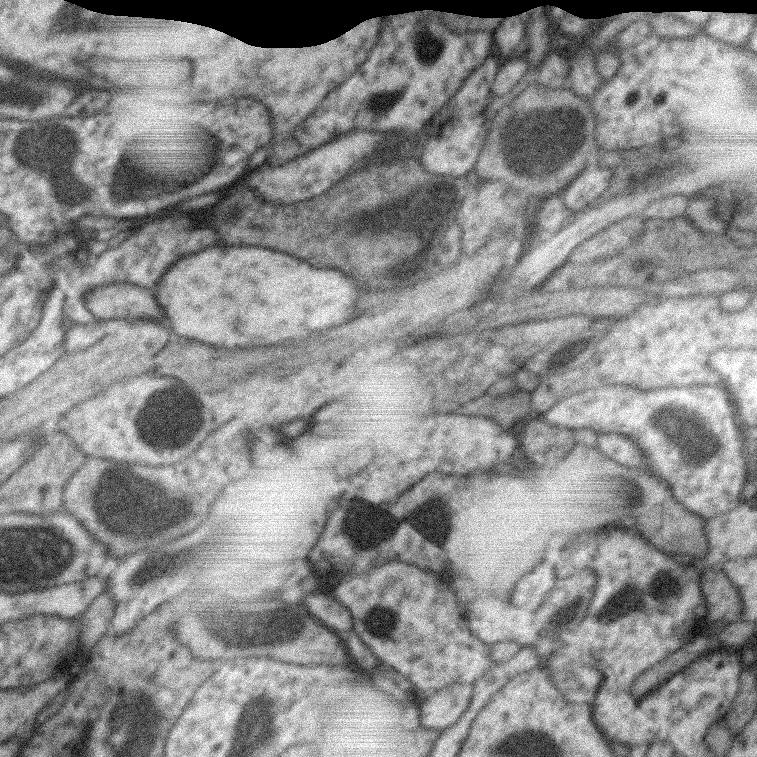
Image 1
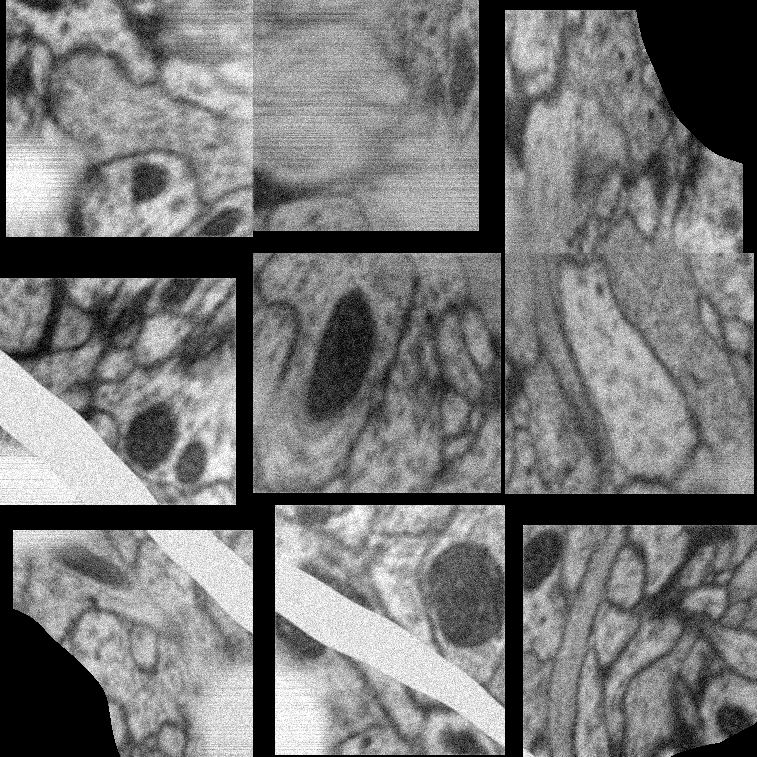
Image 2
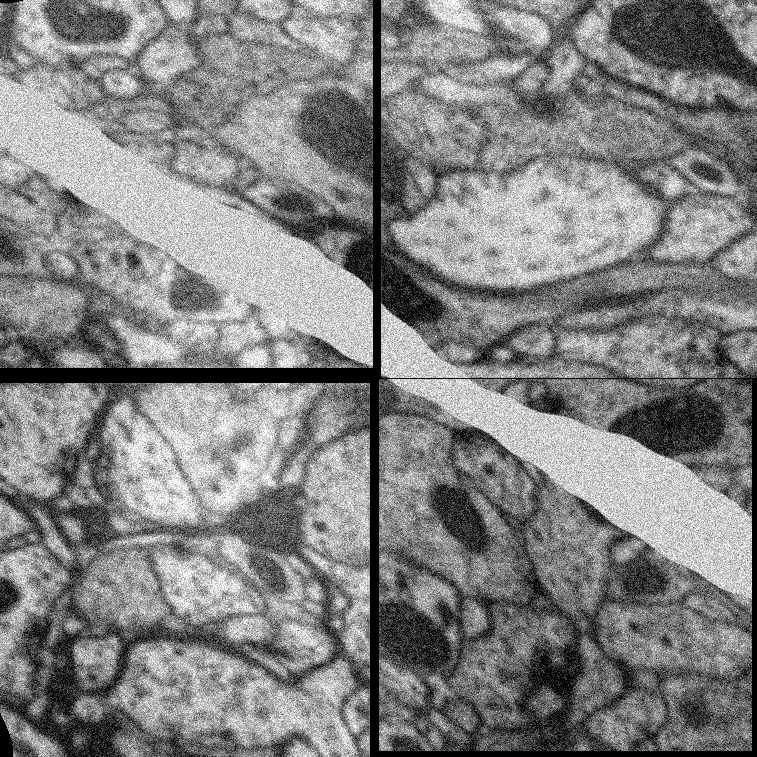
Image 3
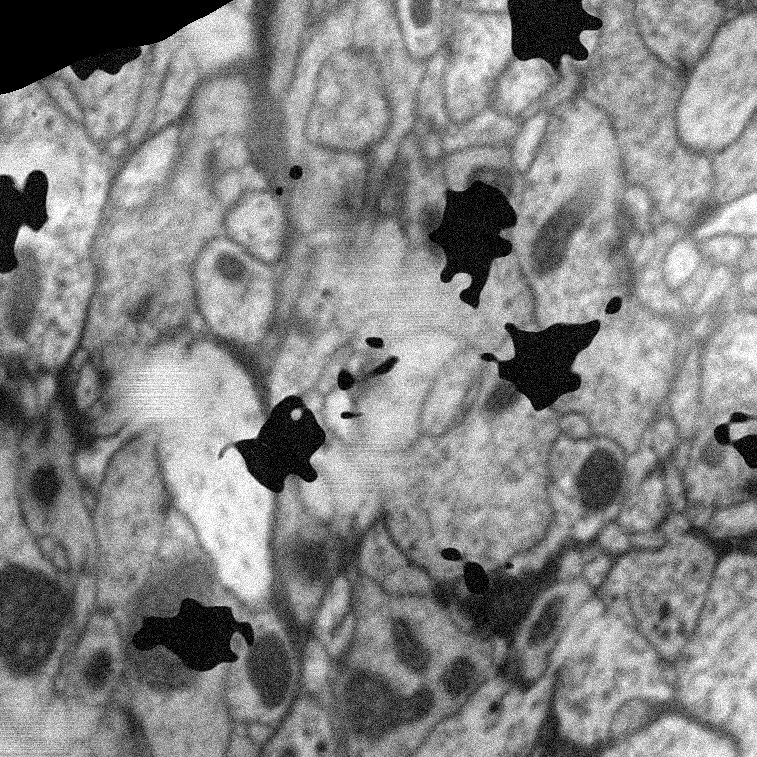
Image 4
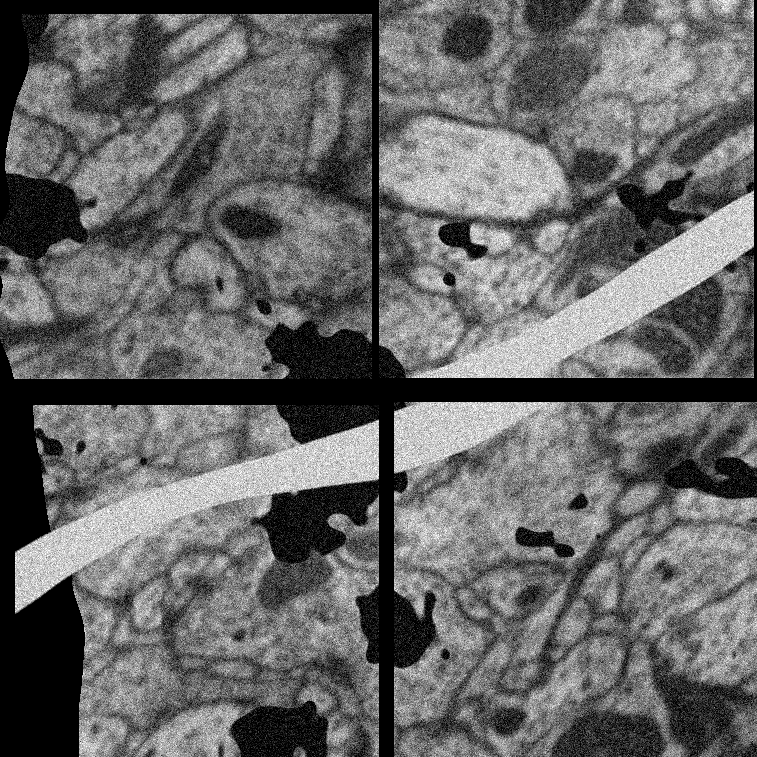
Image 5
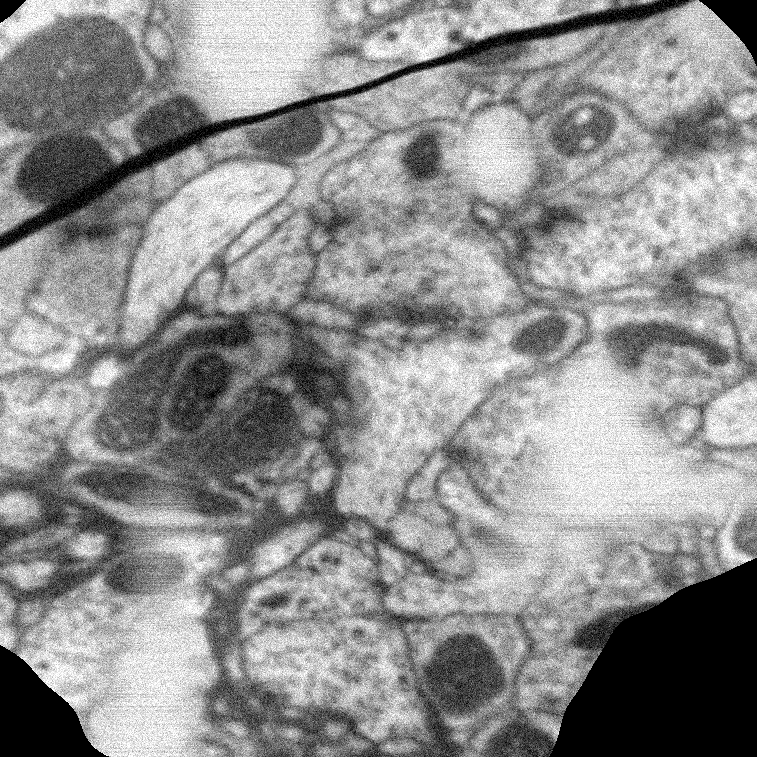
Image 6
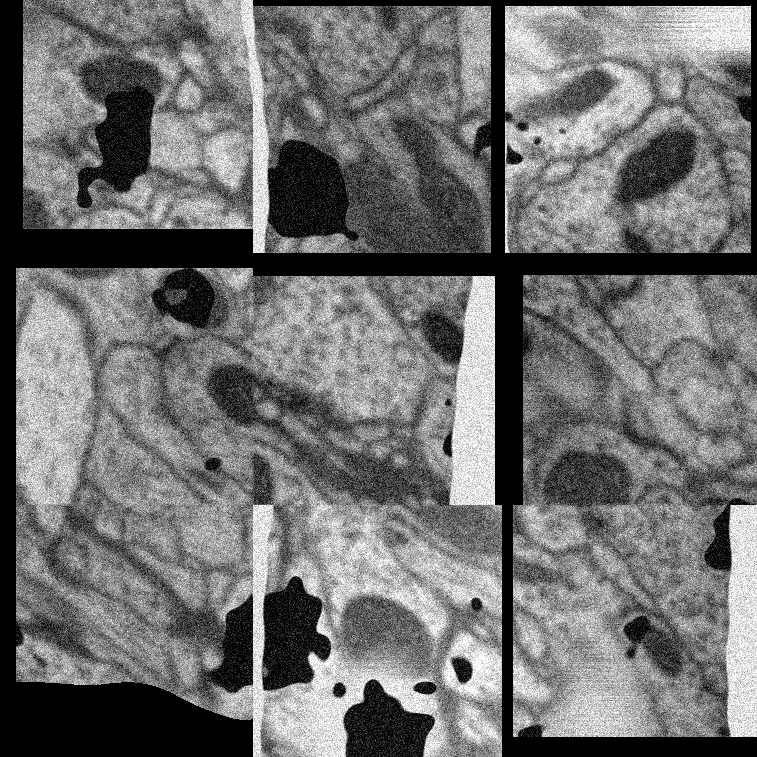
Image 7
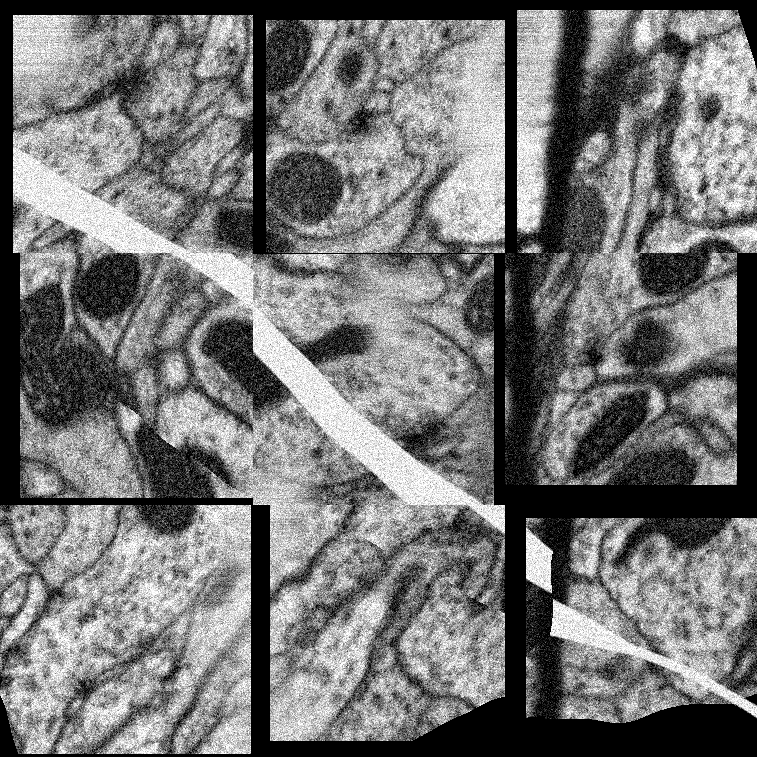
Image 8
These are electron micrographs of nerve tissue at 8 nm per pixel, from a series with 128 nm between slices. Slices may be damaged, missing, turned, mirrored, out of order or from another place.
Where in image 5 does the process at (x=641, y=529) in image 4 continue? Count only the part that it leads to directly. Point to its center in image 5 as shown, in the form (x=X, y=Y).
(x=574, y=625)

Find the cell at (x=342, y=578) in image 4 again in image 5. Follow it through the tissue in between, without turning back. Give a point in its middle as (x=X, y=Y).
(x=549, y=238)

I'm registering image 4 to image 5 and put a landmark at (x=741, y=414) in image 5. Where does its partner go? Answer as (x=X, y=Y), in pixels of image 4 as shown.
(x=488, y=697)

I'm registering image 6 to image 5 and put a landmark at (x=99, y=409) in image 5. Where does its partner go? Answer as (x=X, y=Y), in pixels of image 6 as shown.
(x=662, y=72)

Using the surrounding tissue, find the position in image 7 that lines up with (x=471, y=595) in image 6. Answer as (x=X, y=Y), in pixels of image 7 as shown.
(x=77, y=151)

